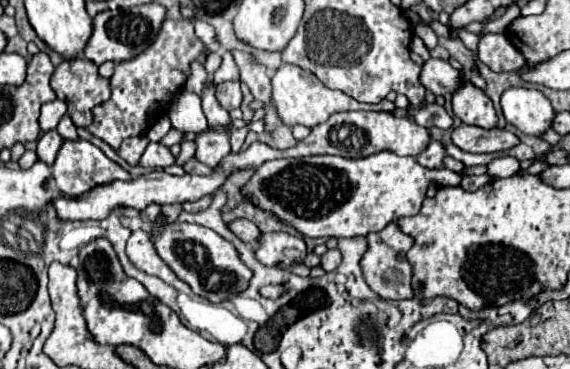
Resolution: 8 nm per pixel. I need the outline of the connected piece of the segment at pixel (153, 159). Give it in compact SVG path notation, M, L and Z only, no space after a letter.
M149 143L141 161L139 161L141 167L161 167L161 169L165 169L173 163L175 163L175 157L161 143Z

